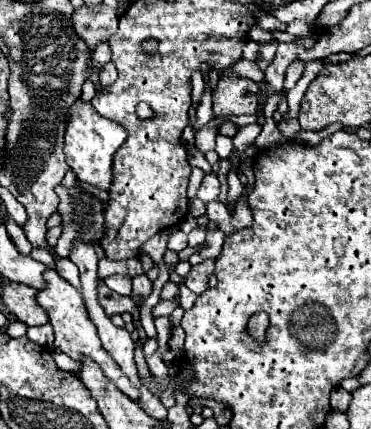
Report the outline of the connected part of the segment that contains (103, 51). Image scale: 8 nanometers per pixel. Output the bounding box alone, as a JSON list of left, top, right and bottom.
[92,42,110,72]

